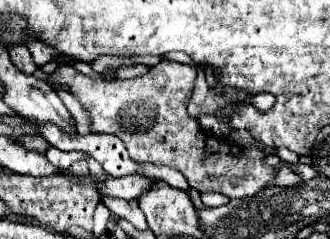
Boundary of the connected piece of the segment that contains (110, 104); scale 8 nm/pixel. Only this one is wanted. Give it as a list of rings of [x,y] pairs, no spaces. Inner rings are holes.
[[[161,61],[149,73],[133,79],[93,81],[71,65],[59,65],[51,73],[59,89],[69,89],[91,119],[91,133],[117,135],[135,161],[149,161],[155,165],[169,165],[185,175],[197,191],[219,191],[231,199],[257,195],[275,177],[277,169],[261,163],[259,149],[241,149],[235,145],[213,145],[199,123],[189,117],[185,99],[193,91],[195,67]]]

